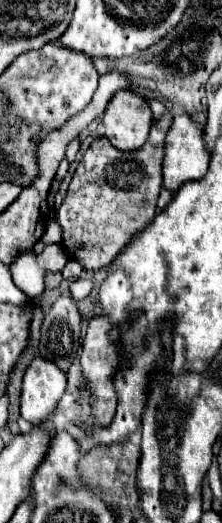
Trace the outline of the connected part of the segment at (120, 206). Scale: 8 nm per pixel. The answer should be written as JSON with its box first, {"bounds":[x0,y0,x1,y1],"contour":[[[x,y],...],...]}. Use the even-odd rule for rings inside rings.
{"bounds":[56,113,172,271],"contour":[[[172,113],[152,121],[146,143],[136,151],[120,151],[106,137],[96,139],[84,153],[56,219],[64,229],[64,247],[84,269],[98,271],[110,265],[156,215],[156,199],[162,189],[164,139],[172,125]]]}

